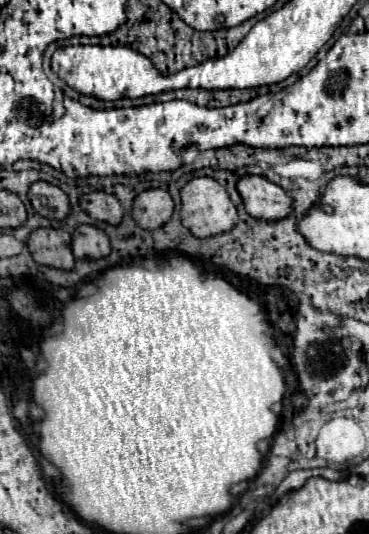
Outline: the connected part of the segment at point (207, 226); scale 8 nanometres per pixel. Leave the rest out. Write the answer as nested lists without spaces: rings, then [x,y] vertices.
[[[196,177],[182,189],[182,225],[190,229],[194,237],[206,239],[220,233],[230,231],[238,221],[238,211],[230,201],[226,189],[210,179],[210,177]]]

